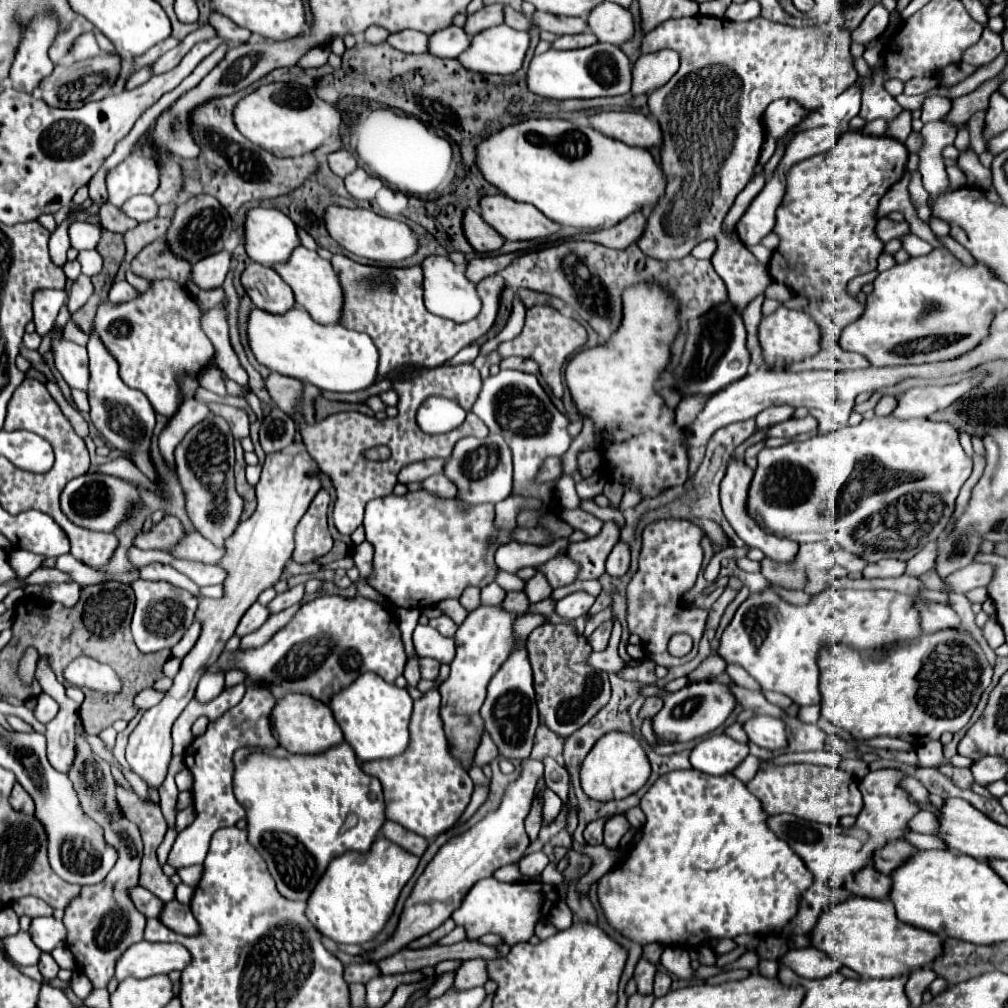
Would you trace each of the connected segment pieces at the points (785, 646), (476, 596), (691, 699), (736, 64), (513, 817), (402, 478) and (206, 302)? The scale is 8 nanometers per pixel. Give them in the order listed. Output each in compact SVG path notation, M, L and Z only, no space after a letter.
M826 588L820 594L814 594L806 606L794 606L782 600L774 590L764 590L760 594L748 596L740 608L736 610L732 622L726 626L720 638L718 656L726 660L726 664L740 664L750 676L754 676L764 690L786 694L800 706L820 704L818 690L818 652L824 646L846 644L850 648L880 648L886 644L914 640L922 634L920 630L920 610L916 604L916 596L900 594L894 590L838 590Z
M466 588L462 598L460 598L460 604L472 612L476 606L480 606L480 588Z
M692 682L678 692L666 694L662 710L652 718L652 730L666 742L690 742L720 728L734 712L734 694L728 684Z
M700 16L662 22L658 28L644 36L640 50L664 48L680 54L680 70L668 84L648 96L648 106L650 114L662 128L660 168L666 176L666 196L662 196L662 200L658 200L658 204L650 210L648 226L636 244L650 258L678 260L690 254L698 242L716 238L718 250L714 254L714 270L724 280L730 302L742 312L756 296L766 290L772 278L768 274L768 268L742 246L736 234L724 234L722 222L736 196L750 182L752 170L758 164L760 148L766 138L764 110L770 102L782 96L806 96L806 106L812 106L812 110L816 110L828 100L840 96L850 84L854 84L854 80L858 80L858 72L850 54L850 32L830 22L796 28L766 20L762 16L748 22L730 22L726 18L720 20Z
M524 760L524 770L522 770L520 778L508 786L498 810L488 814L484 820L480 820L468 832L448 840L438 850L438 854L432 858L432 862L424 868L420 878L416 880L412 894L404 902L404 910L400 914L398 928L394 930L394 934L382 946L378 946L374 952L364 952L362 954L364 958L368 958L370 962L378 962L378 960L402 950L412 940L436 930L442 922L446 922L452 916L452 912L462 904L464 896L470 892L470 888L480 878L492 876L492 872L496 868L514 864L524 856L524 852L530 844L528 834L524 830L524 818L526 818L532 798L534 798L534 786L536 786L538 778L542 778L542 774L544 774L542 762Z
M422 460L422 462L414 462L414 464L408 464L406 468L400 470L398 474L398 482L402 484L410 484L410 482L422 482L426 480L428 476L434 476L434 474L440 474L442 468L444 468L444 460Z
M188 282L188 284L186 284L186 288L188 288L190 296L192 296L194 300L198 300L200 308L204 308L204 310L210 310L210 308L216 308L216 306L220 306L220 302L222 302L222 298L224 298L224 292L222 292L222 288L206 292L206 290L200 290L198 286L194 286L194 282Z

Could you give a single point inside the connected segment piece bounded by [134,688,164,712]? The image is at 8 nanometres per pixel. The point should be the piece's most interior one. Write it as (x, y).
(149, 697)

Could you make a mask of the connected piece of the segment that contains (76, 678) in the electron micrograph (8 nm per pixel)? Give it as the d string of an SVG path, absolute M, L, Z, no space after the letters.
M78 658L74 660L66 672L64 678L76 686L94 688L100 692L118 692L122 686L116 672L104 664L98 664L92 658Z

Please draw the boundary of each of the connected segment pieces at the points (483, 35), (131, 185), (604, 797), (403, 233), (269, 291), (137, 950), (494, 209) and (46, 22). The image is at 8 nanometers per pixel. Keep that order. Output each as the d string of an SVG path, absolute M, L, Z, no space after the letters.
M500 24L474 34L474 38L470 36L470 50L462 52L456 60L474 72L512 74L522 66L528 44L528 32Z
M132 152L108 174L106 186L114 206L122 206L136 194L152 194L158 188L158 162L142 152Z
M610 732L602 736L594 748L588 752L586 760L580 768L580 784L584 794L590 800L598 802L610 802L610 800L622 800L630 794L636 794L650 778L650 762L646 758L644 748L636 738L624 732Z
M330 206L326 208L326 230L330 230L330 236L348 252L356 256L364 256L378 262L400 262L408 256L412 256L418 248L418 240L414 232L398 220L378 216L372 210L366 208L344 208L344 206Z
M258 262L248 264L240 282L254 306L266 312L284 314L296 304L292 288L270 266L262 266Z
M138 942L134 946L130 946L122 958L118 960L116 964L116 978L118 982L128 978L128 976L134 976L134 978L150 978L154 974L168 974L172 970L184 970L186 966L190 964L190 952L182 946L182 944L170 944L170 942Z
M502 194L484 196L480 200L480 216L486 224L490 224L502 238L506 240L532 240L532 238L548 238L560 230L560 224L546 218L538 208L522 202L514 202Z
M38 16L24 32L16 60L10 68L10 82L22 92L38 88L40 80L50 76L54 64L48 58L48 48L58 32L58 20L52 16Z

